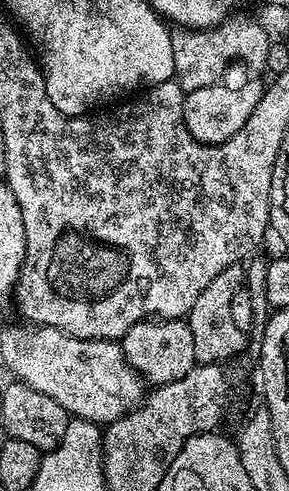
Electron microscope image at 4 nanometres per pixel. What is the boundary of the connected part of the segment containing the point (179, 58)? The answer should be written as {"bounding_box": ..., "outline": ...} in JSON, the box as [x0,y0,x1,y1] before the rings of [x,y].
{"bounding_box":[171,17,270,92],"outline":[[[230,17],[214,27],[205,27],[201,31],[177,29],[171,34],[171,45],[175,53],[175,69],[173,74],[181,90],[184,92],[203,89],[207,85],[218,82],[221,75],[232,63],[246,63],[250,72],[265,71],[267,49],[270,41],[260,27],[258,20],[237,19]]]}

